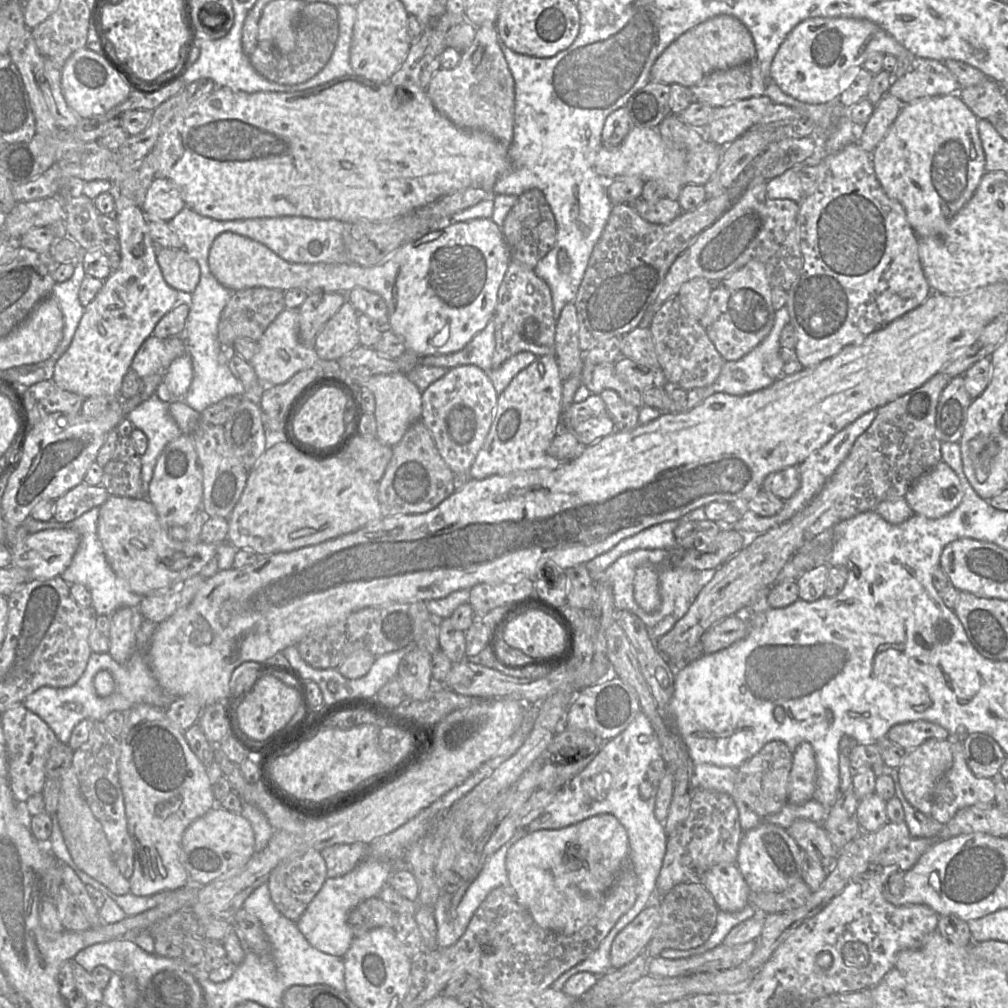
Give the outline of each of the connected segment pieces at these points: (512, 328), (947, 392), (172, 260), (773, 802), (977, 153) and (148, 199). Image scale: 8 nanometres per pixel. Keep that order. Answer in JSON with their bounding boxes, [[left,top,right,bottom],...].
[[492,261,556,369],[936,375,972,442],[157,247,200,295],[735,740,793,817],[871,93,985,237],[141,178,185,223]]

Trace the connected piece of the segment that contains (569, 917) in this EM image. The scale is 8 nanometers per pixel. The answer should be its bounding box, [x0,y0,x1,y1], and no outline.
[506,814,629,936]

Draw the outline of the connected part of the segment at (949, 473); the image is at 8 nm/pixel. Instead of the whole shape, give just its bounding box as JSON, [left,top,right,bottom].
[905,461,963,519]

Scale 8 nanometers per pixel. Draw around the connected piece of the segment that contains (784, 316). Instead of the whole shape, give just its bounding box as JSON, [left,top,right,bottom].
[707,306,795,396]

